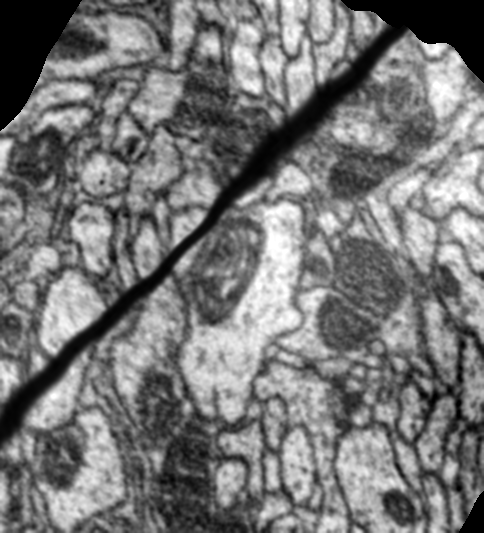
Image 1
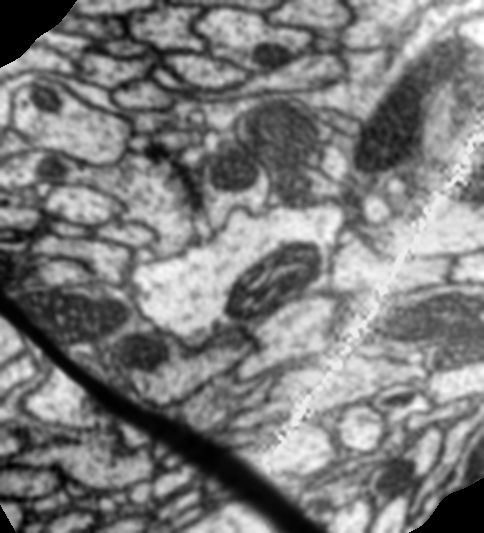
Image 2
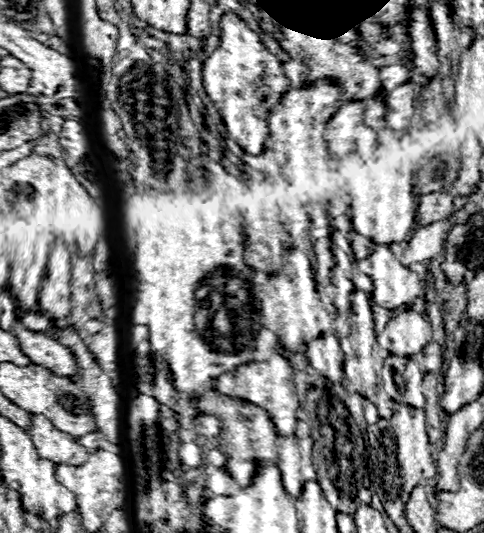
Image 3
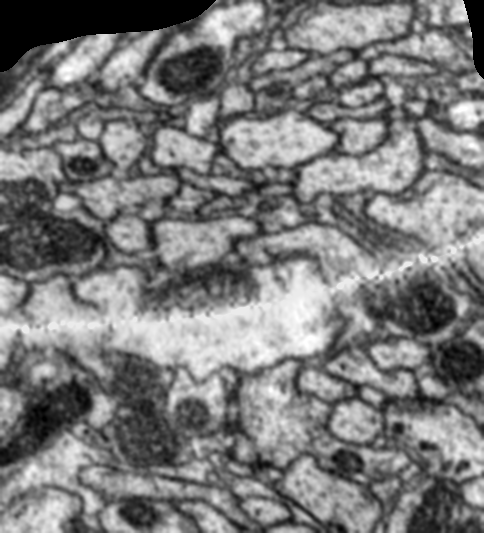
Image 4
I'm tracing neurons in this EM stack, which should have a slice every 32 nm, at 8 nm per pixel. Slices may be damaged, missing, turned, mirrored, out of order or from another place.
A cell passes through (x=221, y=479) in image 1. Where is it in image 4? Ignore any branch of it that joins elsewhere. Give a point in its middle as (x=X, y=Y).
(x=396, y=352)

